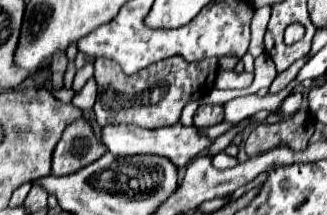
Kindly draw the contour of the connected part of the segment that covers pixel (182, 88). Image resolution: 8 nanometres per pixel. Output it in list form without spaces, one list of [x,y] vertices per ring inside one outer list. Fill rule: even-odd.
[[[174,55],[170,59],[152,63],[134,75],[126,75],[114,61],[104,57],[98,57],[94,67],[94,79],[98,81],[98,101],[94,105],[96,117],[112,117],[116,123],[134,123],[154,129],[178,123],[184,105],[208,93],[208,79],[212,89],[218,73],[218,59],[210,57],[190,63],[180,55]]]

